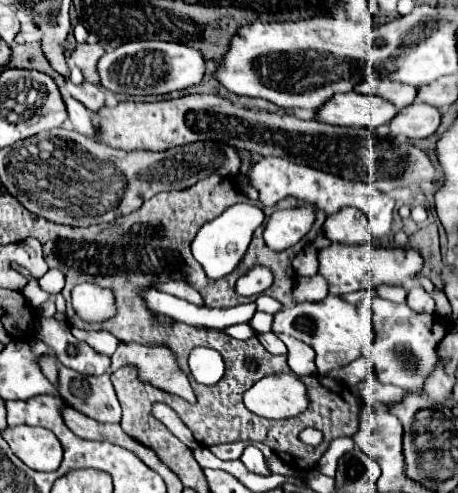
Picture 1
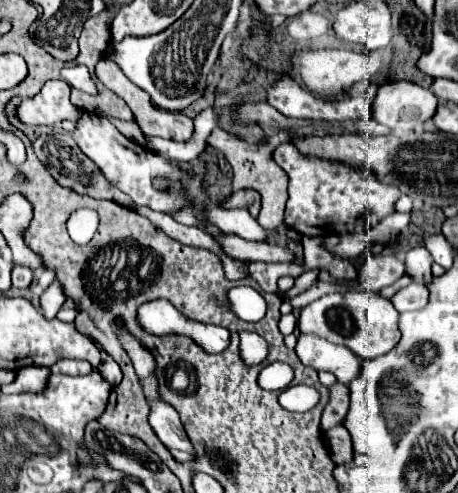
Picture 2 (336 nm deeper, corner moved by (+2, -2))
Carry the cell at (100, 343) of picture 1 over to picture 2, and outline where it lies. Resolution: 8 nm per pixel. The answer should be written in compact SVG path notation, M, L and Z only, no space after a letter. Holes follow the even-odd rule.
M60 360L58 364L54 364L52 374L88 374L92 372L92 366L88 362L78 362L78 360Z

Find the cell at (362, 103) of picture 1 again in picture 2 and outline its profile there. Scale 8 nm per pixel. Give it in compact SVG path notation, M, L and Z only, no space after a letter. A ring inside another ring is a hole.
M410 80L386 82L380 86L374 102L374 120L402 132L410 122L426 122L434 116L438 98L430 88Z

